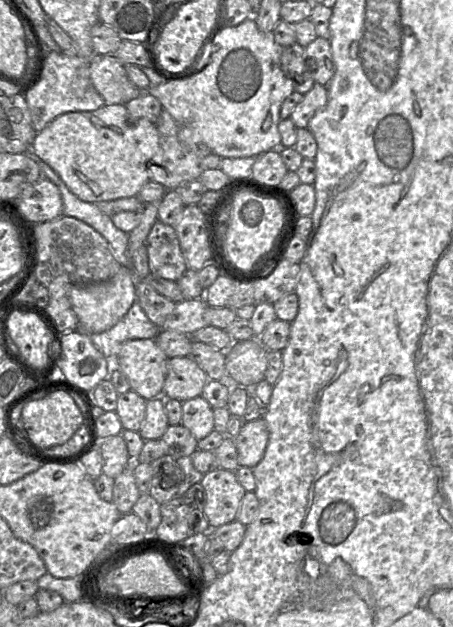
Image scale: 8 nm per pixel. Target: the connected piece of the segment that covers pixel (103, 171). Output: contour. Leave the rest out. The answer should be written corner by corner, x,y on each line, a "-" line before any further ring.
123,104
104,105
94,111
68,112
38,132
30,154
48,164
68,189
80,200
101,203
135,197
150,181
149,163
158,155
160,137
156,124
146,118
133,118

